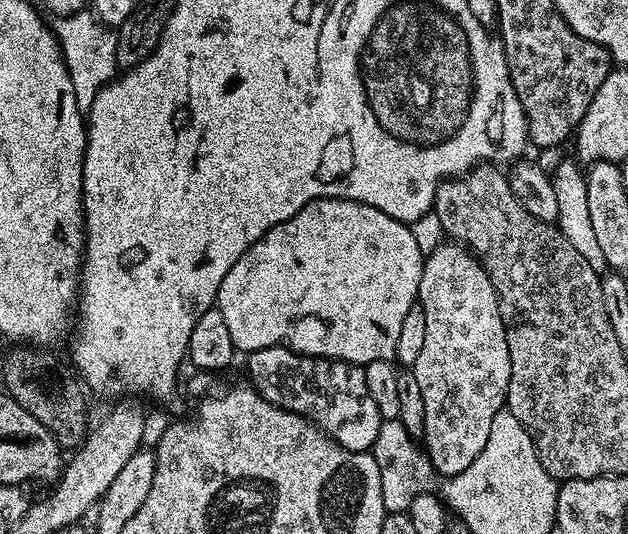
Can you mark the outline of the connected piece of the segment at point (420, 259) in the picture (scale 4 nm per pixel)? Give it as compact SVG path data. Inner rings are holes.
M319 198L306 204L290 220L282 220L274 228L270 228L242 256L238 256L238 264L226 272L226 280L222 280L222 288L218 288L216 306L230 327L230 340L234 340L237 351L251 352L258 348L271 346L288 346L299 354L309 354L315 358L336 358L339 362L349 362L355 366L369 366L374 360L389 361L396 349L396 338L402 332L402 323L406 320L406 312L417 305L420 296L420 281L424 267L425 254L414 241L412 227L407 222L394 220L394 216L386 216L386 212L378 212L370 204L362 204L345 198Z

